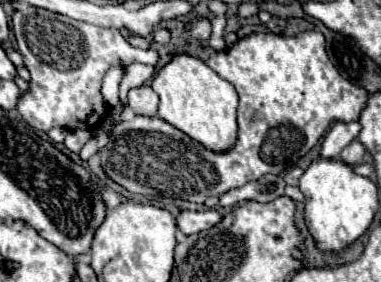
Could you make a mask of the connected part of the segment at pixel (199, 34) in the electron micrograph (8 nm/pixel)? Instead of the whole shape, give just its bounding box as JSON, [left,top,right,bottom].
[190,18,212,42]

